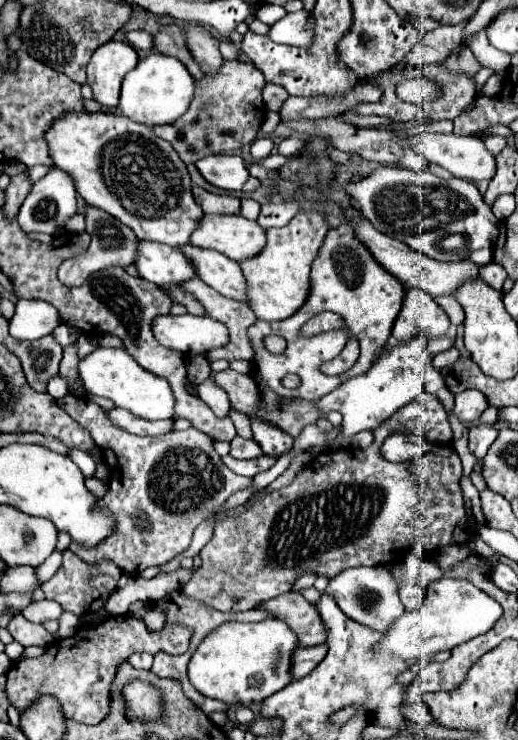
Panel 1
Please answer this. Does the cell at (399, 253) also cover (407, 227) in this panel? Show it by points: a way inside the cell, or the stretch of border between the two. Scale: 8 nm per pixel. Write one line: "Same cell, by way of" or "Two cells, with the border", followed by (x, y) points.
Two cells, with the border (362, 218), (367, 219), (375, 230), (408, 244), (413, 250), (421, 252), (421, 254), (429, 258), (445, 262), (462, 262), (469, 259)

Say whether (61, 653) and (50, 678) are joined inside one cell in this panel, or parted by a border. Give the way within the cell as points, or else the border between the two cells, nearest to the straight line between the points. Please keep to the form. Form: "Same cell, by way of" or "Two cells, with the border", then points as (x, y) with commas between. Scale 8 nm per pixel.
Same cell, by way of (60, 666)

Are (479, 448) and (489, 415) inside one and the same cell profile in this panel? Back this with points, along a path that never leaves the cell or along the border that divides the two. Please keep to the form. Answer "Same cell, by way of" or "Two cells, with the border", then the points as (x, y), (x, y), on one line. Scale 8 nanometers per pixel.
Two cells, with the border (469, 430), (480, 425), (494, 425)

